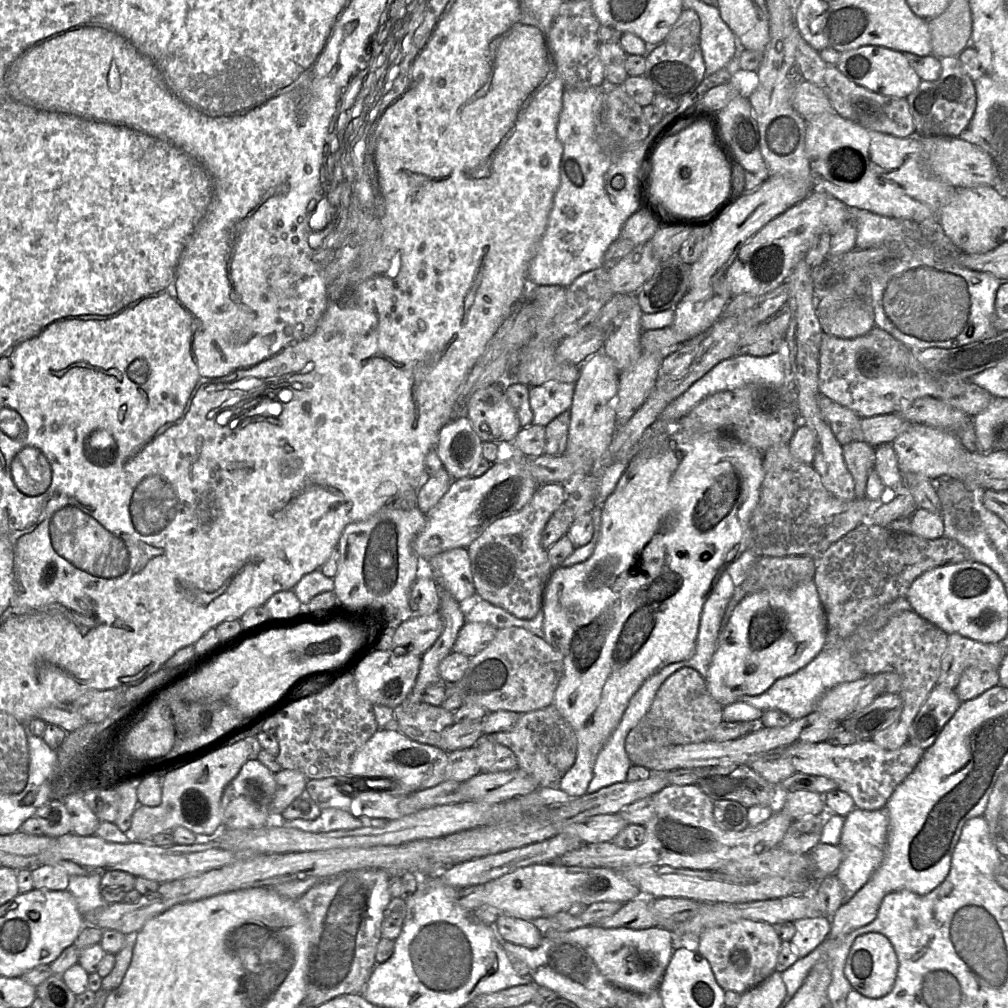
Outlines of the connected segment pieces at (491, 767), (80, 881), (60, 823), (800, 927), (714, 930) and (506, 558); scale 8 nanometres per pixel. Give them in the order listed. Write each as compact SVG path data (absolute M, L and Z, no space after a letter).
M483 734L473 747L476 749L477 763L481 772L504 772L519 767L516 754L486 734Z
M100 875L69 877L66 890L74 896L78 910L83 916L110 905L100 893L101 877Z
M53 799L38 808L35 817L42 828L44 836L58 838L71 833L71 819L64 799Z
M819 916L816 918L803 918L794 921L795 934L792 944L799 958L811 953L831 930L831 918Z
M741 919L703 930L696 940L697 950L705 957L723 990L739 994L757 986L776 970L782 940L767 922Z
M545 483L538 487L531 500L518 512L501 518L475 539L468 547L476 596L501 607L520 619L531 619L540 611L544 591L552 572L548 550L541 544L542 532L552 514L565 502L567 493L561 483Z

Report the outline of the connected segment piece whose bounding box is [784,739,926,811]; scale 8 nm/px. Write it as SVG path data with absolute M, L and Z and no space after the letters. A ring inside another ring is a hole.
M871 739L858 740L847 746L832 745L828 741L816 743L795 743L784 749L785 756L789 757L796 772L821 775L832 779L838 789L849 794L856 808L862 810L883 809L896 787L901 784L916 768L926 749L905 743L897 750L887 750L875 744Z

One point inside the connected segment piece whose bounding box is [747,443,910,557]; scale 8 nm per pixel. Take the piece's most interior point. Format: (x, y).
(795, 515)

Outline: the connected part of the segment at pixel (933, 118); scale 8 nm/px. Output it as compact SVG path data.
M958 56L944 57L941 74L934 81L921 80L919 86L908 97L909 109L918 138L933 136L960 136L969 126L977 106L974 81L964 72Z

